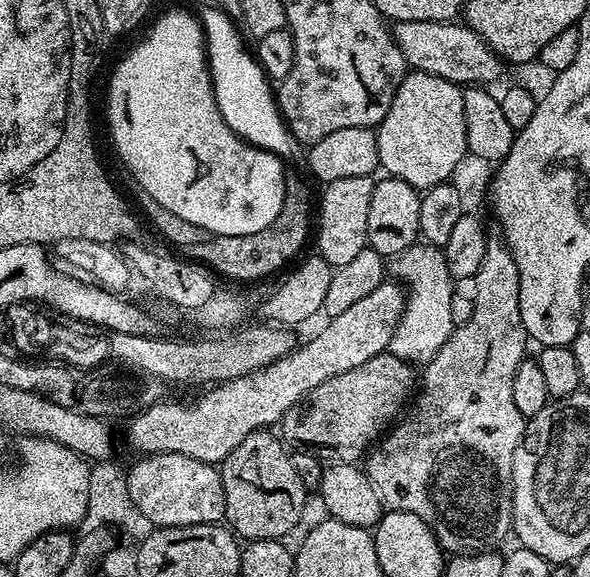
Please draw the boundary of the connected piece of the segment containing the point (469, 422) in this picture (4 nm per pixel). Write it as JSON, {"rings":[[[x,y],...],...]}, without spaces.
{"rings":[[[490,236],[485,258],[476,277],[472,278],[472,285],[474,289],[473,310],[470,311],[469,318],[462,325],[460,322],[454,328],[447,341],[439,347],[438,353],[424,366],[423,371],[425,371],[425,374],[422,377],[420,374],[419,388],[416,390],[407,412],[372,446],[371,452],[363,461],[364,471],[369,476],[371,484],[376,487],[382,502],[390,510],[398,509],[399,511],[407,511],[411,515],[419,515],[419,519],[423,519],[430,525],[434,535],[441,541],[442,549],[449,555],[472,555],[482,551],[493,551],[498,548],[497,544],[505,536],[508,538],[512,534],[513,506],[511,504],[511,493],[507,486],[511,481],[511,459],[519,447],[521,437],[525,434],[527,424],[527,418],[519,411],[519,407],[515,407],[515,395],[513,394],[513,382],[511,380],[511,371],[519,368],[523,360],[521,352],[524,351],[525,345],[521,340],[527,337],[526,322],[525,325],[521,322],[521,300],[523,300],[521,280],[519,279],[519,267],[513,258],[513,252],[509,250],[509,246],[505,244],[500,236]]]}

